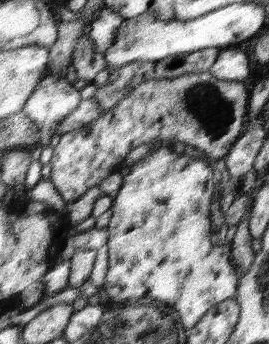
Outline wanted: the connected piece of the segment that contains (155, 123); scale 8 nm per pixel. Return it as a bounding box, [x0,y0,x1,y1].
[51,71,250,204]

